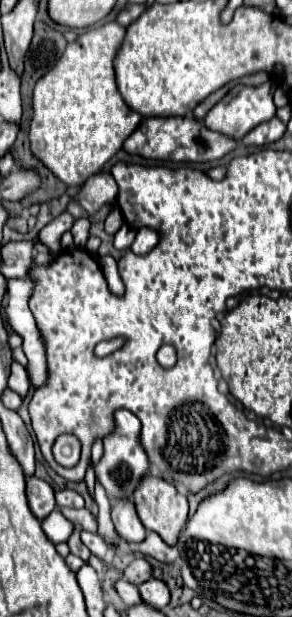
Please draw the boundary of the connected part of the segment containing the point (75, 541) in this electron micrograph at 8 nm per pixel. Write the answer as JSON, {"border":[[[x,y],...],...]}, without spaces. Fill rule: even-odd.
{"border":[[[74,524],[74,532],[72,532],[70,540],[68,540],[68,546],[70,546],[70,552],[72,552],[74,556],[80,556],[82,560],[88,560],[88,558],[90,558],[90,550],[82,544],[80,532],[82,532],[82,528],[78,528],[78,524]]]}

